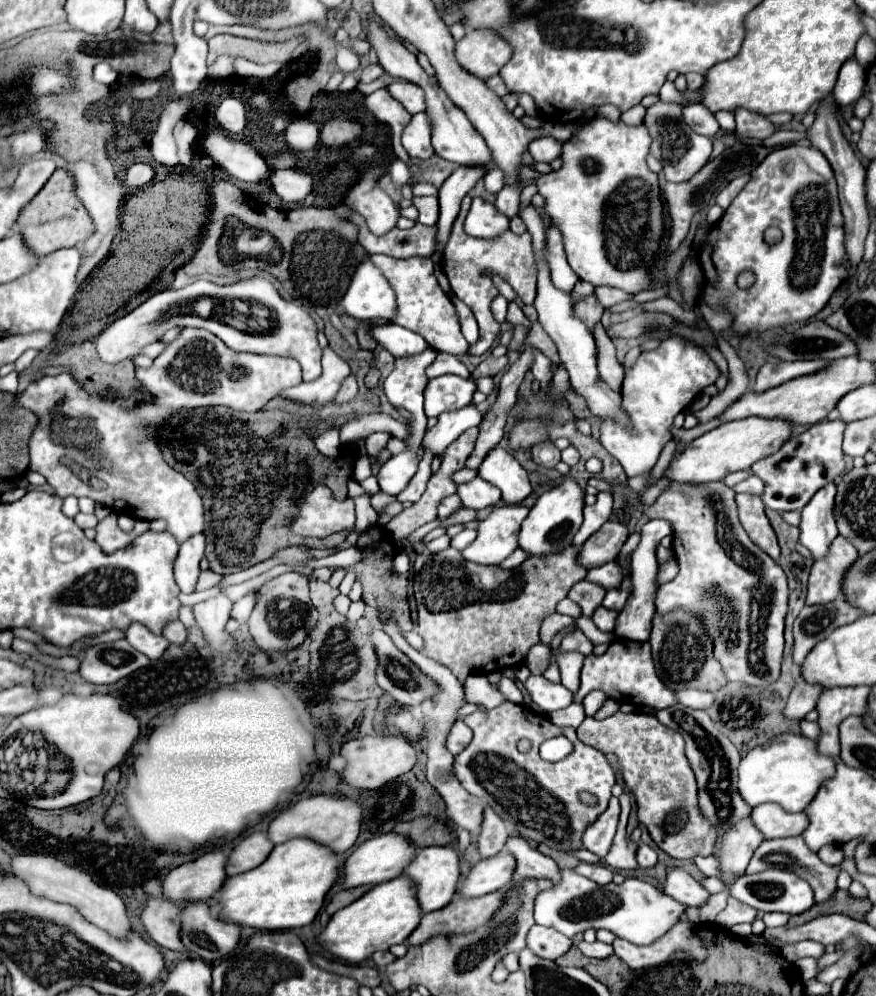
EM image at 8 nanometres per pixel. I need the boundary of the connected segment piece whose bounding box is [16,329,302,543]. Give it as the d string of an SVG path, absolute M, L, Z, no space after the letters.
M184 329L178 339L174 339L168 349L154 359L154 363L146 369L136 369L136 377L152 395L148 405L136 409L132 413L124 413L120 405L112 405L112 401L96 401L88 395L68 395L68 373L60 373L54 377L42 377L32 383L24 393L18 395L16 401L26 409L38 415L38 425L30 437L30 471L36 471L46 477L48 485L58 491L60 497L68 497L68 485L52 485L54 467L58 467L60 457L70 457L76 463L82 463L92 475L106 481L106 489L102 493L86 493L80 491L76 497L90 497L116 513L128 513L136 519L166 519L168 531L184 543L188 537L200 533L204 529L204 509L202 499L196 487L178 471L174 471L162 457L156 445L156 427L164 417L182 407L204 407L204 405L224 405L234 411L260 411L280 389L294 387L302 383L302 369L294 359L280 359L270 355L254 355L254 353L236 353L224 345L222 339L212 335L206 329Z

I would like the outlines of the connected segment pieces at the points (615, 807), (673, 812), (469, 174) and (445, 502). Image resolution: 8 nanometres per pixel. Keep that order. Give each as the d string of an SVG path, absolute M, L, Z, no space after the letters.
M616 797L610 799L610 805L608 809L598 817L596 823L592 823L582 841L584 841L584 847L600 857L604 857L608 851L610 851L610 845L612 845L612 839L616 835L616 825L618 825L618 815L620 815L620 803Z
M614 713L608 719L596 721L586 717L578 727L578 739L598 751L614 753L620 763L620 775L624 779L626 789L636 799L638 805L638 821L646 825L654 843L674 859L692 859L696 855L712 855L712 847L718 837L718 829L710 825L710 821L702 815L698 807L698 787L694 771L684 755L684 739L678 731L662 725L652 713Z
M458 167L440 187L438 199L440 199L440 219L436 223L438 227L438 235L436 235L436 255L442 255L448 239L450 239L450 231L454 225L454 219L460 213L460 203L462 197L476 185L478 179L484 177L484 169L464 169Z
M448 495L448 497L444 497L442 501L440 501L440 505L438 505L438 519L446 519L452 511L456 511L456 509L460 509L462 505L460 505L460 499L456 497L456 495Z

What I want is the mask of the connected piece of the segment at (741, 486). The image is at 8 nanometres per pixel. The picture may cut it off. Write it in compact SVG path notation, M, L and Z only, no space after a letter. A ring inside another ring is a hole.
M750 475L748 479L744 479L744 481L740 481L736 487L734 487L734 491L736 493L762 493L764 489L762 489L764 485L762 485L762 481L756 477L756 475Z

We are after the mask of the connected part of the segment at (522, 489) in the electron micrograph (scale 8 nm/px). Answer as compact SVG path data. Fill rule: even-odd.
M502 447L488 451L478 467L478 477L496 485L502 491L502 499L510 505L522 503L532 493L526 469Z

